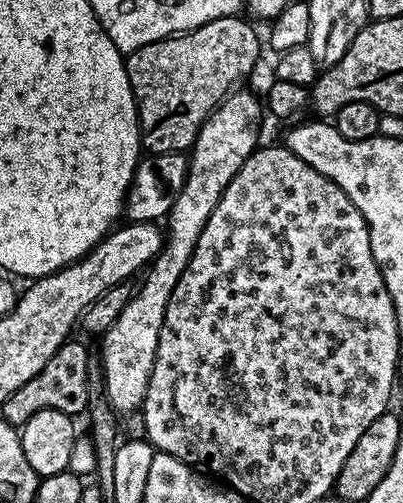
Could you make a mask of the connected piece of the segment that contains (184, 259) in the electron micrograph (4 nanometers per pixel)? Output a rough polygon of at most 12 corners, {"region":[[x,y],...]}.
{"region":[[231,92],[190,148],[166,242],[101,336],[103,392],[141,408],[168,299],[220,195],[259,146]]}

